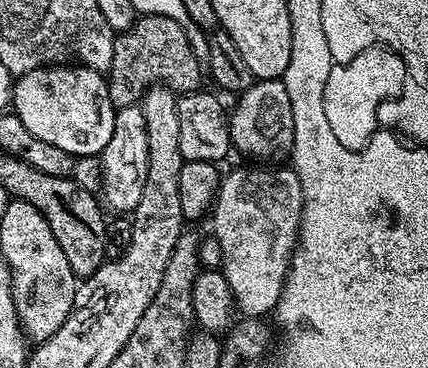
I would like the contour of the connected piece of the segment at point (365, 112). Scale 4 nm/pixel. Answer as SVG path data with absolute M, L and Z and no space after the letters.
M372 44L365 47L359 55L345 64L334 64L327 76L327 83L323 88L323 112L327 117L331 132L338 139L344 149L361 152L369 144L370 138L379 128L378 110L388 102L398 99L408 85L406 64L397 52L385 44Z

